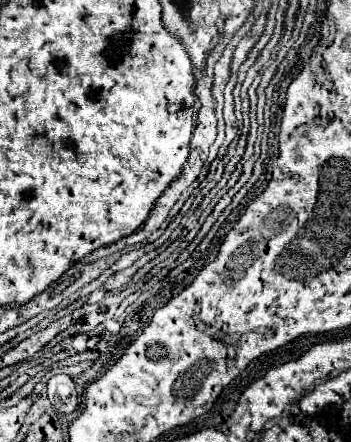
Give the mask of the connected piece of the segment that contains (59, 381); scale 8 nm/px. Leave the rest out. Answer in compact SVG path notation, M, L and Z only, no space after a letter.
M58 374L48 380L48 400L60 414L70 414L78 406L78 394L76 386L70 376Z

